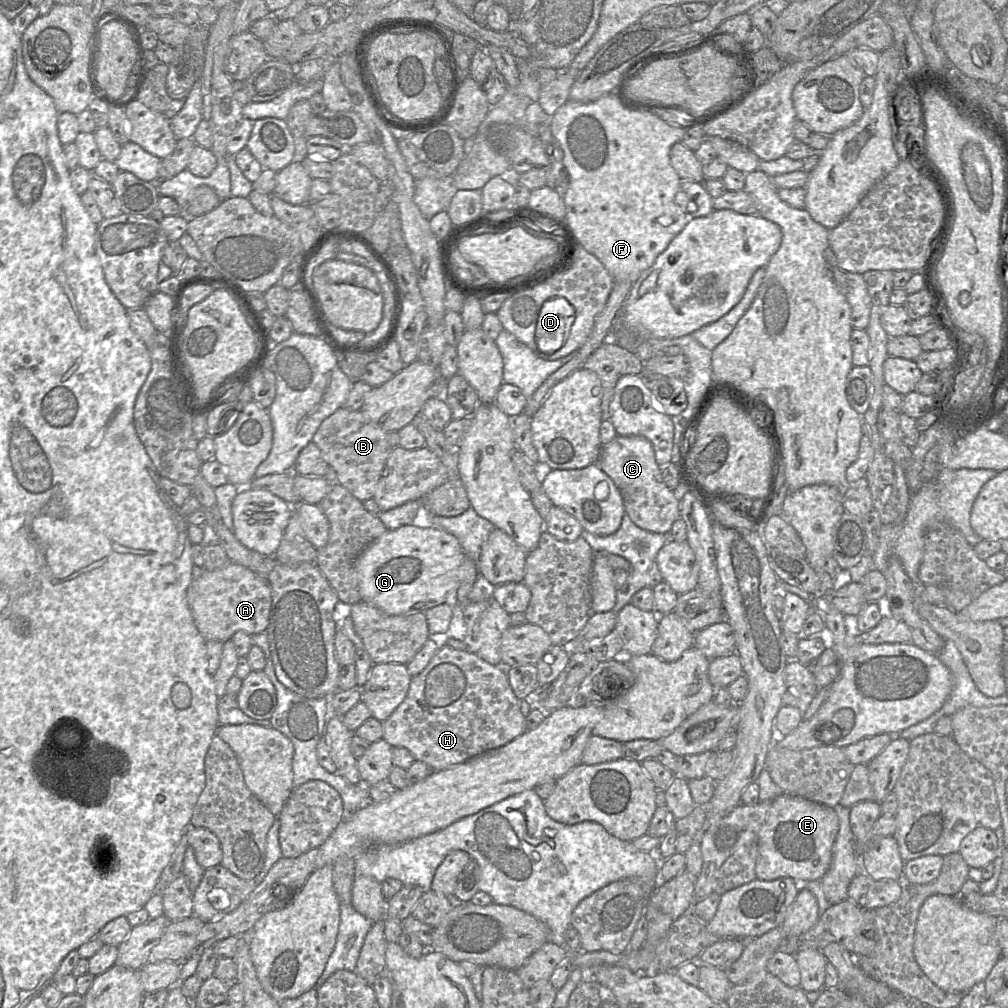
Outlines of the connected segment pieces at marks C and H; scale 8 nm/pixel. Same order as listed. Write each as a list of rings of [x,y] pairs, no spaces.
[[[617,435],[602,445],[597,464],[619,489],[625,513],[636,526],[653,533],[669,534],[673,523],[680,517],[680,501],[664,483],[661,467],[656,462],[653,446],[648,439]]]
[[[443,645],[425,669],[411,678],[405,699],[383,722],[383,740],[392,747],[406,748],[415,760],[426,763],[433,771],[440,771],[500,748],[526,730],[526,717],[520,710],[520,700],[510,686],[505,668],[494,666],[475,653]]]

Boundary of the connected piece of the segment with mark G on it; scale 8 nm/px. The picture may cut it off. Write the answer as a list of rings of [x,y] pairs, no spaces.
[[[409,524],[387,530],[363,550],[356,562],[362,601],[388,615],[425,612],[445,603],[448,592],[458,589],[459,568],[465,557],[457,537],[442,528]]]

